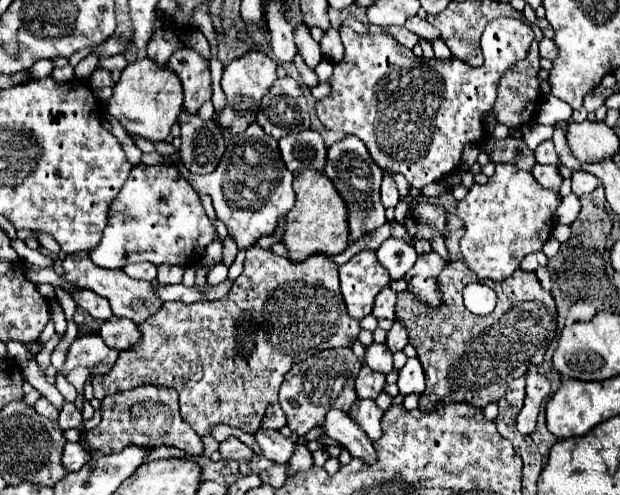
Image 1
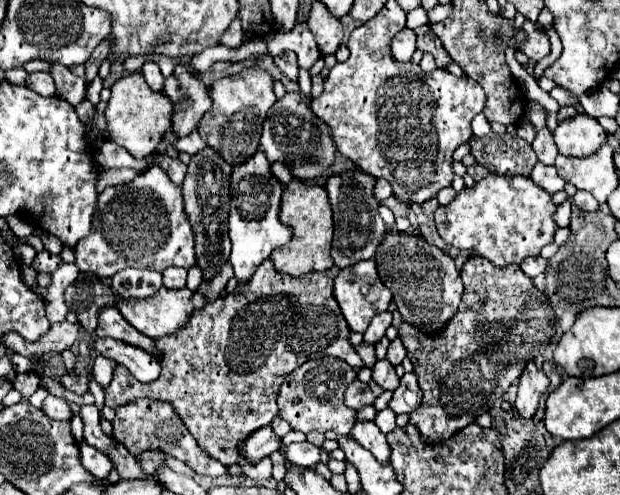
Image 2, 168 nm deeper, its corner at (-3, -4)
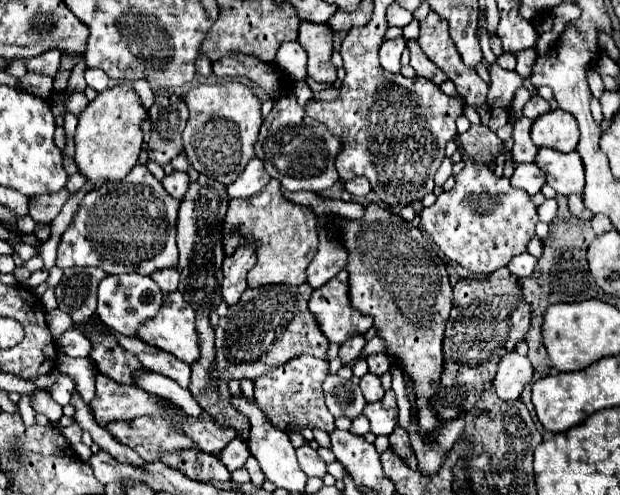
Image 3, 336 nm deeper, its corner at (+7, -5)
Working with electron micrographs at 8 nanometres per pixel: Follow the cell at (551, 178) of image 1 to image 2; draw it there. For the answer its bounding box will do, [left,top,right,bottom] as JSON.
[530,162,566,194]

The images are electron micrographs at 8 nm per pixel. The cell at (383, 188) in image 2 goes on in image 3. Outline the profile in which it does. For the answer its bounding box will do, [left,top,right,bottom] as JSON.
[346,177,372,197]

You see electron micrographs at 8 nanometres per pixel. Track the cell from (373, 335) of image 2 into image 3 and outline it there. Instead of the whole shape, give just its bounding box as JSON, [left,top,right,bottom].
[338,335,366,365]

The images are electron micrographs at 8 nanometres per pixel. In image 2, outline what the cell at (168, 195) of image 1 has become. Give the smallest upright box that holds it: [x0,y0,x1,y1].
[74,164,194,278]

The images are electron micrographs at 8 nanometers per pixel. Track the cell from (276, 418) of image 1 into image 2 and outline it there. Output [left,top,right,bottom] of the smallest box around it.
[240,424,282,464]

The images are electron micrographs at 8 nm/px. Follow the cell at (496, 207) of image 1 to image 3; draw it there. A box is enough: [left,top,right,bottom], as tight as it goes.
[422,159,538,273]

